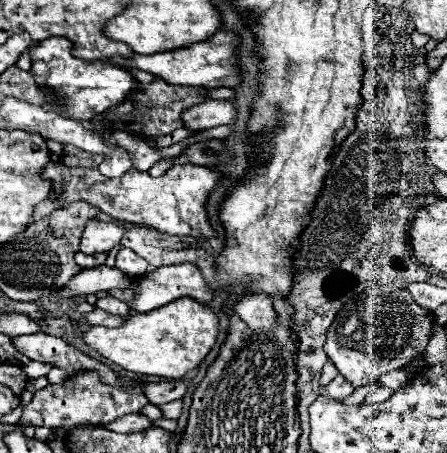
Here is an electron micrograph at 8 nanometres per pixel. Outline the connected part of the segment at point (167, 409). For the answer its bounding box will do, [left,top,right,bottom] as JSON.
[162,400,184,420]

